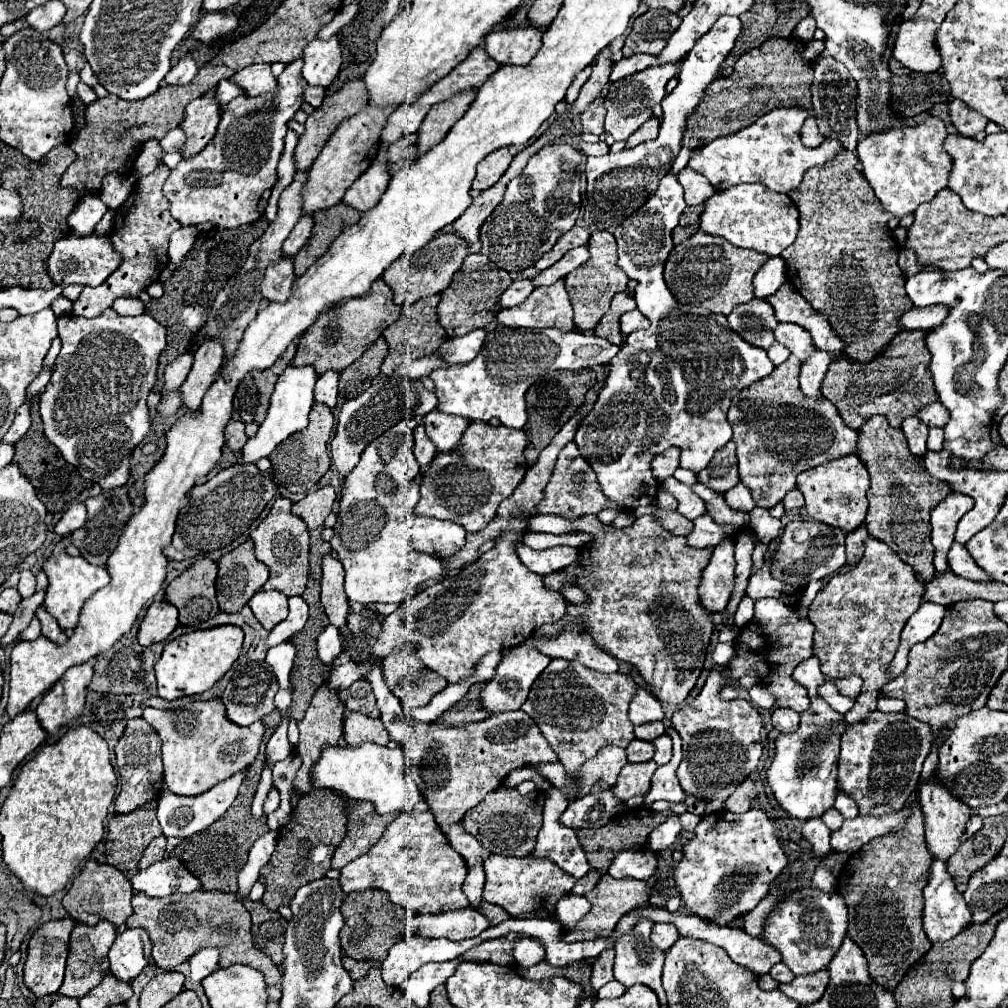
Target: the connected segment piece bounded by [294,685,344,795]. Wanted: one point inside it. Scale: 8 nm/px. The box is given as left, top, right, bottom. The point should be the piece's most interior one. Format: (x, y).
(323, 723)

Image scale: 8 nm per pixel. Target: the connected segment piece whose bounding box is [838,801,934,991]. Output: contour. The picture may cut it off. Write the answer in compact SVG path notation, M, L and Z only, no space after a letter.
M914 801L912 813L900 833L888 833L872 839L862 847L862 851L850 857L838 873L838 893L846 899L850 911L848 935L864 951L868 971L882 989L896 989L910 967L932 947L924 937L922 927L922 891L924 885L928 885L928 869L932 861L934 857L924 845L924 815L920 813L920 803Z

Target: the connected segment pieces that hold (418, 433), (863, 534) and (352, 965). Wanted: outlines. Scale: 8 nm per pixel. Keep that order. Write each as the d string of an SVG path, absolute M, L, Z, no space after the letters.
M418 425L416 431L414 431L414 455L416 455L418 465L422 469L426 469L432 463L434 455L436 455L436 447L428 439L428 435L424 431L424 425Z
M860 525L858 529L854 529L848 537L846 537L846 561L850 565L858 563L862 553L864 553L864 541L868 537L868 529L866 525Z
M348 955L342 957L342 965L344 965L344 969L348 971L348 975L350 975L354 981L366 977L370 969L380 969L380 967L382 967L382 963L378 963L378 961L356 961L356 959L348 957Z

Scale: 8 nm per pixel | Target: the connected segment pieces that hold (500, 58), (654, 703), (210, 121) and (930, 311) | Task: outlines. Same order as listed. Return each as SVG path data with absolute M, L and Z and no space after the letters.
M530 25L506 29L502 33L490 33L484 39L484 49L498 65L524 67L540 49L542 33L544 29L534 29Z
M638 687L636 695L630 701L630 721L634 725L664 721L664 709L660 701L646 687Z
M204 95L190 101L180 123L180 129L186 133L186 143L184 149L180 151L182 159L190 159L192 155L200 153L214 137L218 123L220 123L220 105L216 97Z
M934 305L934 307L924 307L924 309L918 309L918 307L912 307L908 313L904 313L900 317L900 327L904 331L928 331L936 325L940 325L948 315L948 309L944 305Z

